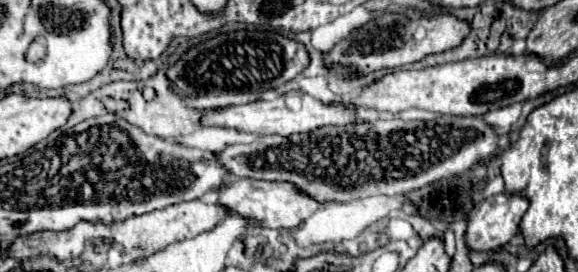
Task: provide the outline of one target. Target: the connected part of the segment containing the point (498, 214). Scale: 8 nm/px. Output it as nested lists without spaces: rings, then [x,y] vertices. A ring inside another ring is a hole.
[[[506,193],[484,199],[482,205],[468,219],[468,229],[464,235],[466,247],[470,251],[494,251],[506,245],[518,233],[520,217],[524,215],[526,209],[528,209],[528,201],[524,201],[522,197],[508,197]]]

